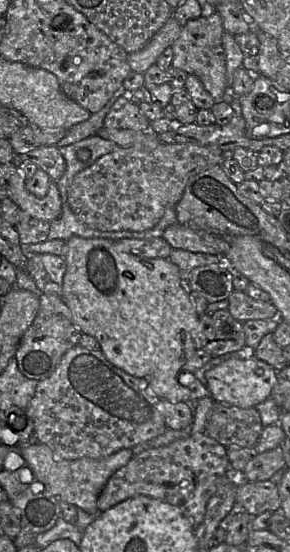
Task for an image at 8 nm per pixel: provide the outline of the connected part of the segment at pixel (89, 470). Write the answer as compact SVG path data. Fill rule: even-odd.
M30 442L20 447L20 456L25 460L36 480L44 485L44 496L55 496L60 500L75 505L91 515L98 515L98 497L109 478L125 466L133 457L132 449L122 449L101 459L87 457L68 460L58 456L46 444Z

